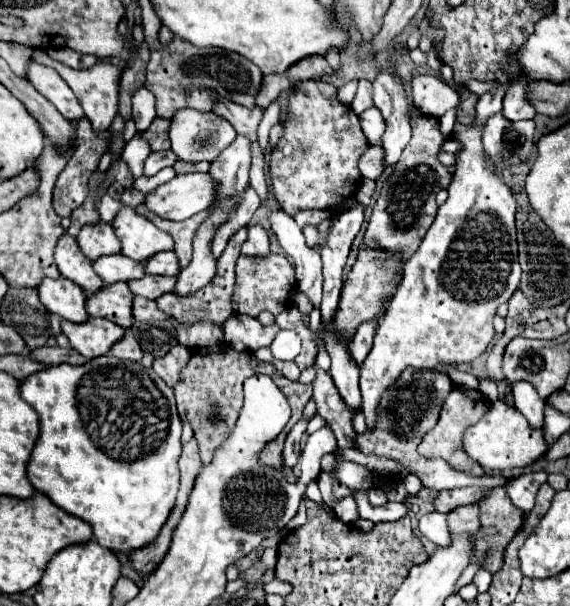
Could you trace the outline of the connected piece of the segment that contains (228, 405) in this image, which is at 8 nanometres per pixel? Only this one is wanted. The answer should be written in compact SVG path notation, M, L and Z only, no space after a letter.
M219 343L219 345L213 345L213 347L203 347L203 349L195 349L193 351L191 361L187 363L187 367L181 373L183 381L179 385L175 385L173 391L175 391L175 399L177 399L179 417L181 417L183 423L191 425L193 435L195 435L195 439L199 443L203 465L211 463L211 457L213 457L215 449L219 445L223 445L223 441L227 441L227 437L231 435L231 429L235 427L235 421L237 421L239 411L243 407L243 381L247 377L255 375L255 373L271 375L275 385L287 397L287 401L291 405L291 411L293 411L291 413L291 421L285 427L285 431L289 431L301 419L301 411L303 411L305 403L311 397L311 385L309 383L291 381L285 375L281 375L275 369L273 363L257 361L253 353L235 351L227 343Z

